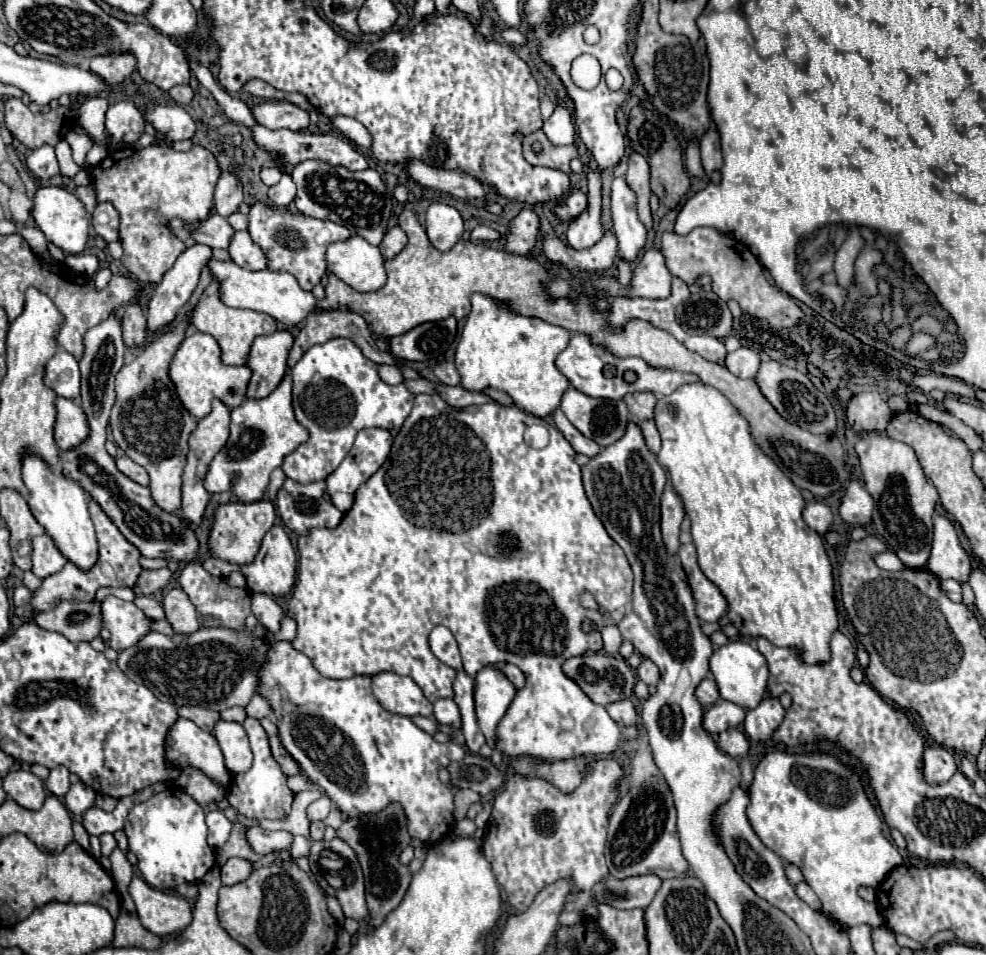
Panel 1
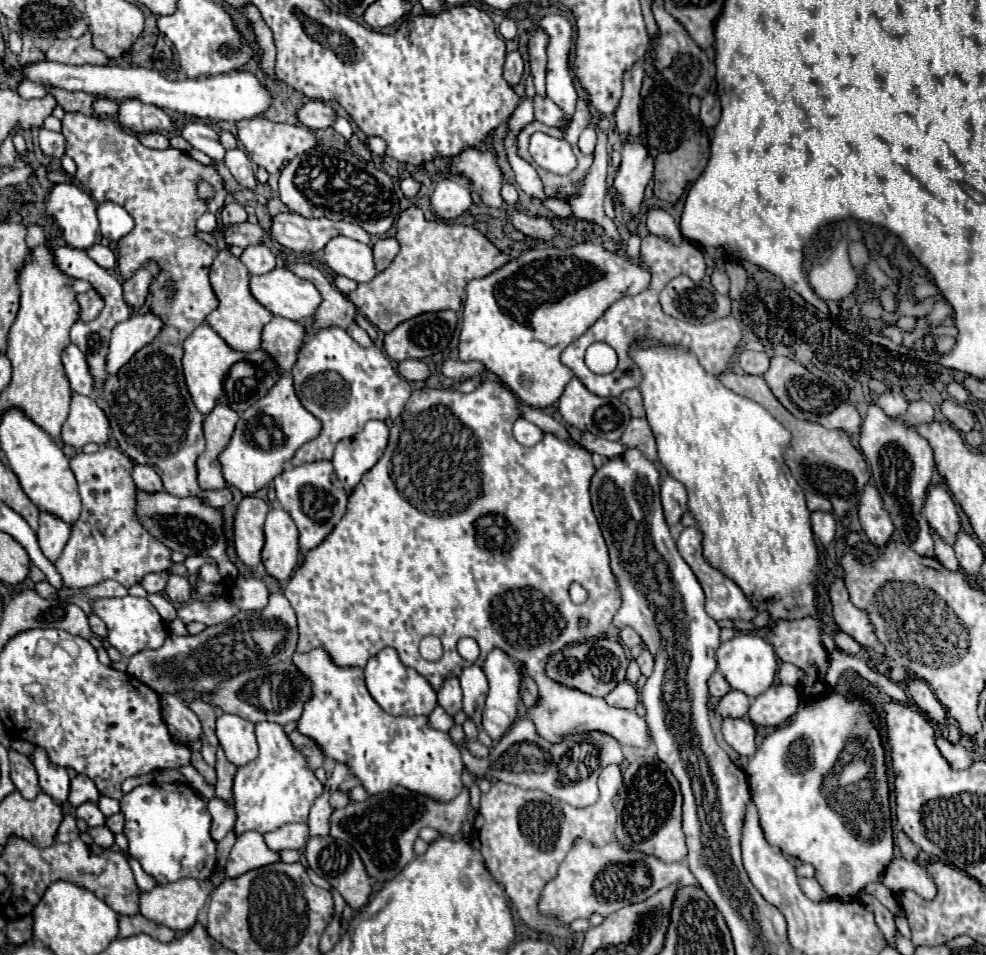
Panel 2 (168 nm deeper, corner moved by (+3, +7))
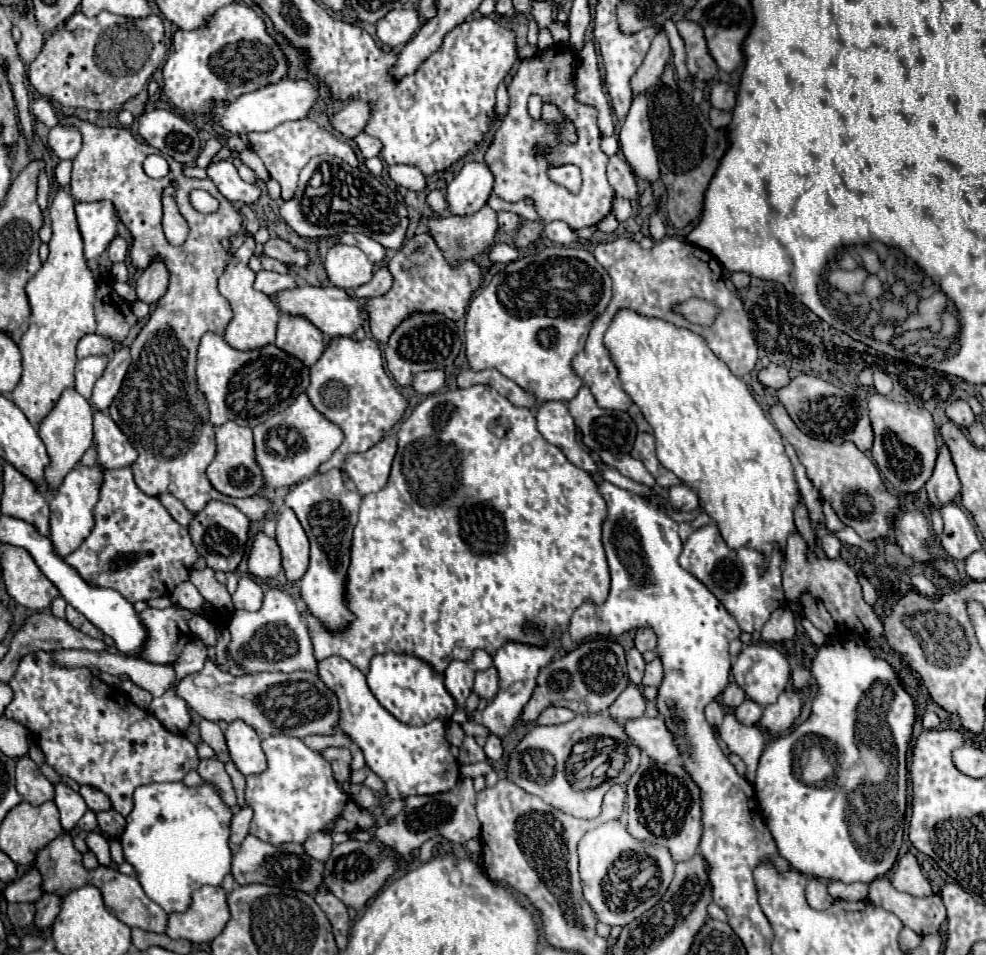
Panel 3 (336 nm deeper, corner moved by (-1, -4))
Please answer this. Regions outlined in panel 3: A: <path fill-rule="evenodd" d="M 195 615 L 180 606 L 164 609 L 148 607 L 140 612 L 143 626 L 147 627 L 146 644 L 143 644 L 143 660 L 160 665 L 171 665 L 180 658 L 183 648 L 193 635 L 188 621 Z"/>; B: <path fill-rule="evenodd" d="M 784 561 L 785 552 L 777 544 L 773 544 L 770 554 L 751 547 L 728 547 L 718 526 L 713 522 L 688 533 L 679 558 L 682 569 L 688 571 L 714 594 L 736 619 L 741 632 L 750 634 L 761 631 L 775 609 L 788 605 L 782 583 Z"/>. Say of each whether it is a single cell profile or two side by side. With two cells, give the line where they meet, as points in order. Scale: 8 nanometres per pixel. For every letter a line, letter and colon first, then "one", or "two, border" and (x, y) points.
A: one
B: one

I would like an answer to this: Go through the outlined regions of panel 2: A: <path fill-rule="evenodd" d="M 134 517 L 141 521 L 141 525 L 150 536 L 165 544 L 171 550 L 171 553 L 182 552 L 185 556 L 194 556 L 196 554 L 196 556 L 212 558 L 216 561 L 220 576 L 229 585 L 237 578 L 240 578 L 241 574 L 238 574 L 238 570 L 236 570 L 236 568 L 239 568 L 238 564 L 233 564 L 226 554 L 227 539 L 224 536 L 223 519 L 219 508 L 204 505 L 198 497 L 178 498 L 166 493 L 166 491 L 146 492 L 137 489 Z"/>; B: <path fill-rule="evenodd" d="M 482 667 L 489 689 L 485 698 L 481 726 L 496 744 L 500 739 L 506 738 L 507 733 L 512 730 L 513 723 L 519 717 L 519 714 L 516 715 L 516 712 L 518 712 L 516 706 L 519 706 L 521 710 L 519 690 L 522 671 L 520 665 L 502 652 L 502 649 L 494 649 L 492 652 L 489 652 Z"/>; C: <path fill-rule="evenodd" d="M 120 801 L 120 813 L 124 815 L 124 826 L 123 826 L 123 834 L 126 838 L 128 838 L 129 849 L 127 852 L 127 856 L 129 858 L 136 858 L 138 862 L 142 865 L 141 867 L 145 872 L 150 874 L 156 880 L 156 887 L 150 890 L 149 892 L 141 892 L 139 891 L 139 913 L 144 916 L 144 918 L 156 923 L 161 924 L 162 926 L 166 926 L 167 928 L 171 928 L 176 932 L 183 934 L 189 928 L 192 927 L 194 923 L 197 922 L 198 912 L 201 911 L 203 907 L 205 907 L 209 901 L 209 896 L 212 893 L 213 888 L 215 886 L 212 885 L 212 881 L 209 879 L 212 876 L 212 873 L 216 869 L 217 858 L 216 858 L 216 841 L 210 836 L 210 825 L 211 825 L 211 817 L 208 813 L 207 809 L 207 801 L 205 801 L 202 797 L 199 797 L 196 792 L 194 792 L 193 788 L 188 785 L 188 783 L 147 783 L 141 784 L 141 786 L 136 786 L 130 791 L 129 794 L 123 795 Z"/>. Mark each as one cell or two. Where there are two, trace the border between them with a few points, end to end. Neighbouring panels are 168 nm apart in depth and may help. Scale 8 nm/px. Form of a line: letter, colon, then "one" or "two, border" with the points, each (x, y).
A: one
B: one
C: two, border (208, 879), (185, 877), (170, 883), (157, 885)

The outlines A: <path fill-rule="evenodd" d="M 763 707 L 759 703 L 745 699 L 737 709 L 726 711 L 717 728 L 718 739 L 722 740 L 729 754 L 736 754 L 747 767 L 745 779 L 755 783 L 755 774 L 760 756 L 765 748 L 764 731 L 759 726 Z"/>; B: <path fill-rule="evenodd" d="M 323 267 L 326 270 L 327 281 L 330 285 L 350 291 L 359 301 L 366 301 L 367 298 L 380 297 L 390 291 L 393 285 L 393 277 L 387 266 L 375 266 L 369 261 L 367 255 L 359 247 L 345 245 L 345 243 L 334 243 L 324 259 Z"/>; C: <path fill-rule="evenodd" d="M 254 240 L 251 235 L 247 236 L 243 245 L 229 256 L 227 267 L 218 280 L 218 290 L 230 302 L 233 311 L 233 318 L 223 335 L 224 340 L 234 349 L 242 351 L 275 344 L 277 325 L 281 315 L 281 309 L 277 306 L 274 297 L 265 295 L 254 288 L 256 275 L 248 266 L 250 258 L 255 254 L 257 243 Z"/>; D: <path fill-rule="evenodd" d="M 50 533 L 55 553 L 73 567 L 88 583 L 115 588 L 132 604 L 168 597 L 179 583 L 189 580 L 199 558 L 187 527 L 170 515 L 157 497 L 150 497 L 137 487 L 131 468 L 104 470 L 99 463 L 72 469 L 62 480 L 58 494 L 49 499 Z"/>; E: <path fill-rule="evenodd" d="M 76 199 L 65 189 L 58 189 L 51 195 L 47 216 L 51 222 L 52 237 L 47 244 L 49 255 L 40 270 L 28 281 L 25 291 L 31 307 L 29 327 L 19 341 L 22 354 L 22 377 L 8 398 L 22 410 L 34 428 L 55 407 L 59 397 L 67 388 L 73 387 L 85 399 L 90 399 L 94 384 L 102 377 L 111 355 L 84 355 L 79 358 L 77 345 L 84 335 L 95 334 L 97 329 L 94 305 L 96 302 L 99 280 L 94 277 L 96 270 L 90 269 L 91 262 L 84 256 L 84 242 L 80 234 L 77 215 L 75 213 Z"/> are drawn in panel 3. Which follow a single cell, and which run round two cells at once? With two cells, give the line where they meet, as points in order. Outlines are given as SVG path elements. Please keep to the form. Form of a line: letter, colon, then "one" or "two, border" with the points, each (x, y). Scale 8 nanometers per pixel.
A: two, border (733, 710), (733, 714), (744, 724), (757, 725)
B: two, border (376, 267), (367, 282), (356, 286), (350, 291)
C: one
D: two, border (104, 470), (98, 499), (93, 509), (93, 526), (82, 542), (64, 558)
E: two, border (78, 357), (74, 367), (75, 387)

